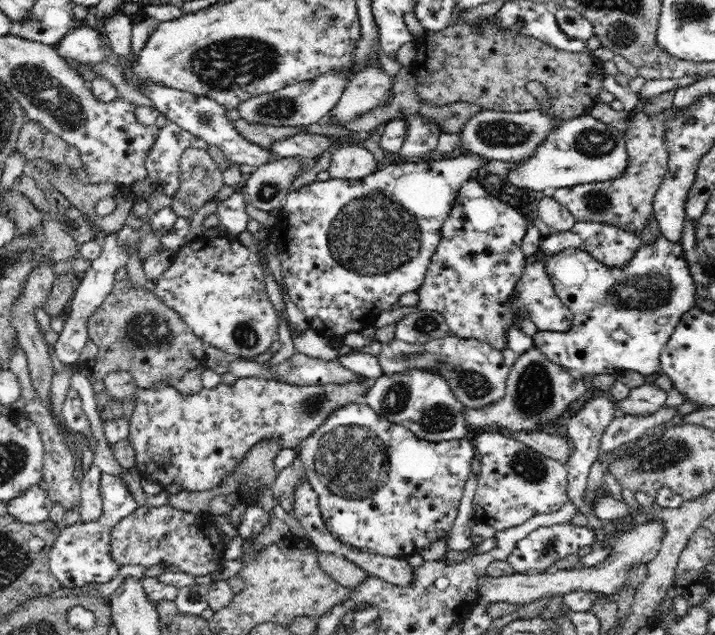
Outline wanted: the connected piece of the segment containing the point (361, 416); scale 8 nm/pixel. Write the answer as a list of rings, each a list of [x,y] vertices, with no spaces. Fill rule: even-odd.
[[[364,401],[349,402],[347,405],[333,410],[329,417],[314,431],[305,438],[298,446],[298,455],[304,465],[309,483],[312,485],[319,500],[319,508],[326,526],[326,529],[337,538],[339,542],[356,548],[361,552],[370,552],[380,556],[393,557],[396,559],[408,559],[412,554],[420,554],[430,544],[442,540],[450,533],[457,518],[457,512],[464,492],[466,481],[472,473],[472,458],[477,456],[472,438],[456,439],[442,442],[425,441],[412,433],[410,429],[388,421],[380,417],[374,409]]]

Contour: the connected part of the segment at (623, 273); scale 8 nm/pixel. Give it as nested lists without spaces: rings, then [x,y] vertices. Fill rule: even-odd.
[[[660,235],[651,245],[642,244],[624,268],[606,266],[579,248],[566,248],[558,254],[552,254],[546,258],[544,267],[556,294],[573,315],[570,330],[538,330],[532,336],[534,346],[544,356],[579,376],[614,374],[619,378],[629,370],[643,376],[655,372],[661,374],[659,358],[664,345],[684,314],[697,304],[696,284],[690,275],[680,242],[670,242]]]

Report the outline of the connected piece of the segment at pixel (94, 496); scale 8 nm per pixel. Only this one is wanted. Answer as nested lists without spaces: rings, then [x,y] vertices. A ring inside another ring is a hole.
[[[95,464],[90,465],[81,478],[80,519],[82,523],[98,521],[103,512],[103,500],[100,494],[101,474]]]

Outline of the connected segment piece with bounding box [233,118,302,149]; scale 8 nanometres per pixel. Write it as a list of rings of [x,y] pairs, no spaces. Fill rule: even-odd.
[[[242,118],[233,121],[233,123],[234,127],[238,129],[238,133],[246,137],[248,141],[267,149],[270,148],[274,142],[284,140],[289,136],[294,136],[302,130],[302,126],[290,127],[252,124]]]

